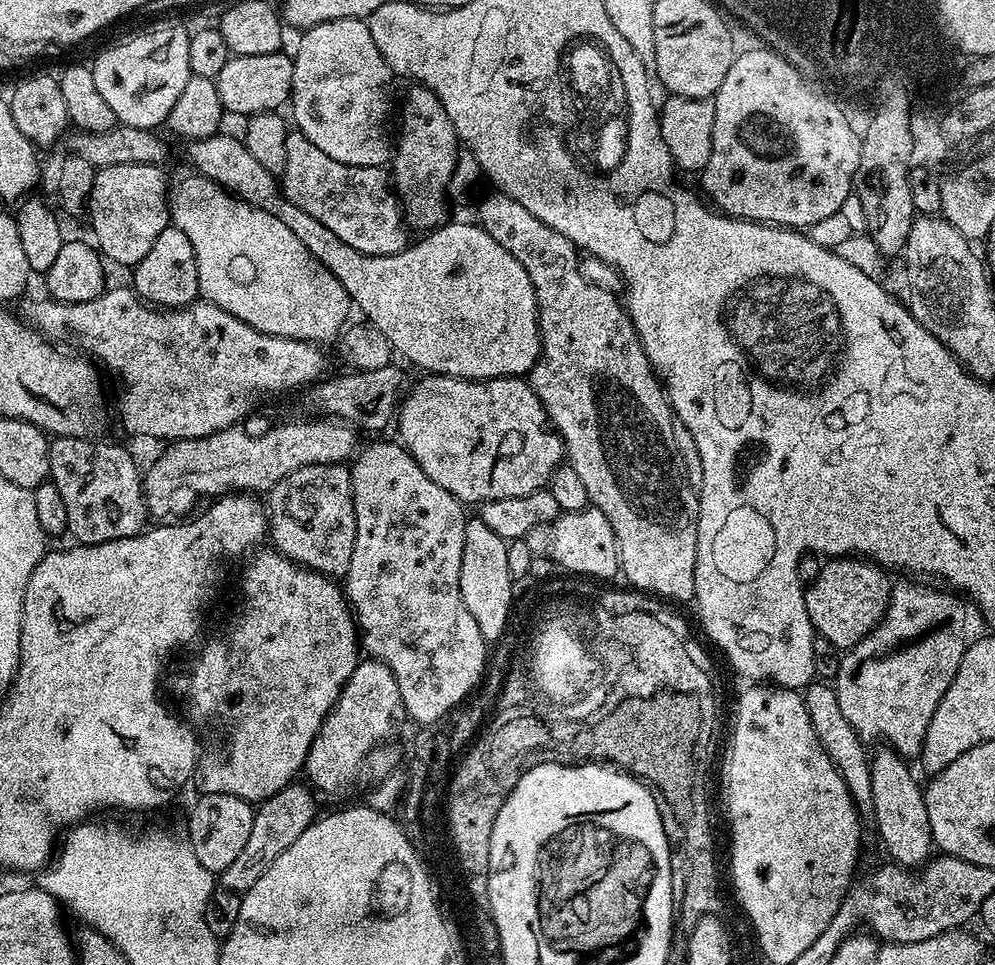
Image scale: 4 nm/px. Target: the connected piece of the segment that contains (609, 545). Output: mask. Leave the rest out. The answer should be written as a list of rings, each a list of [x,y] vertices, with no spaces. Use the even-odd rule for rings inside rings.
[[[591,506],[573,512],[561,512],[551,525],[550,546],[553,565],[557,569],[565,568],[565,573],[575,574],[580,578],[608,580],[620,572],[620,555],[614,538],[614,526],[602,510]]]

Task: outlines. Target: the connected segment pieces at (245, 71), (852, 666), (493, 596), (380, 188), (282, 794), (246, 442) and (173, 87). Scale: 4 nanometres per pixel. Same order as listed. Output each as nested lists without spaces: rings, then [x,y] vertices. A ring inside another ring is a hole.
[[[281,50],[274,54],[229,55],[226,66],[216,76],[218,98],[222,100],[225,113],[241,118],[257,116],[260,112],[276,112],[289,103],[294,82],[293,57]]]
[[[904,578],[901,584],[893,583],[888,609],[879,624],[872,629],[871,634],[862,637],[841,655],[834,687],[842,715],[846,717],[846,722],[850,722],[850,726],[854,726],[861,740],[880,740],[876,742],[883,742],[901,756],[916,758],[924,747],[930,718],[934,718],[934,710],[938,710],[942,694],[950,690],[950,682],[954,682],[954,674],[958,674],[958,666],[964,657],[970,635],[965,601],[955,591],[943,587],[931,588],[928,582],[911,584],[908,580],[911,579]]]
[[[472,518],[464,525],[464,545],[462,546],[462,570],[460,571],[460,593],[466,610],[478,624],[485,642],[496,642],[508,624],[508,611],[512,608],[512,587],[514,581],[510,566],[506,562],[508,541],[503,540],[486,522]]]
[[[298,130],[289,131],[286,138],[282,187],[286,198],[290,198],[298,210],[306,210],[310,218],[318,218],[326,230],[362,254],[394,254],[409,243],[410,232],[402,226],[402,209],[389,173],[384,168],[359,168],[334,162],[330,154],[322,154],[322,150]]]
[[[288,784],[282,790],[278,790],[278,794],[255,805],[250,834],[246,837],[246,846],[242,846],[242,854],[238,854],[238,858],[234,858],[234,862],[230,862],[230,866],[226,866],[226,870],[219,873],[218,884],[221,889],[237,894],[247,892],[272,865],[274,858],[278,858],[278,854],[287,850],[296,841],[298,834],[302,834],[302,830],[309,828],[312,821],[317,819],[318,811],[316,812],[316,804],[312,801],[313,789],[301,784]]]
[[[335,418],[312,419],[316,420],[284,420],[257,436],[243,432],[243,427],[237,426],[218,430],[218,434],[210,434],[202,440],[171,441],[165,447],[168,449],[149,466],[148,472],[146,468],[142,476],[147,515],[157,516],[155,519],[160,522],[184,518],[197,507],[195,504],[203,496],[267,494],[286,478],[286,474],[294,474],[294,470],[302,466],[344,464],[357,451],[357,433]]]
[[[164,24],[98,53],[96,61],[91,61],[94,86],[98,86],[98,94],[114,110],[119,123],[156,130],[167,121],[174,102],[178,102],[186,82],[193,76],[189,35],[189,29],[180,24]]]

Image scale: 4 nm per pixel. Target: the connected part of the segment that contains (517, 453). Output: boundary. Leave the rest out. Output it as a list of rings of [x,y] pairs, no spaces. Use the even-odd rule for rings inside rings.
[[[428,374],[420,379],[424,380],[418,381],[413,388],[411,385],[403,393],[398,411],[394,416],[394,428],[400,431],[399,443],[404,445],[406,451],[414,458],[414,462],[418,462],[418,466],[422,466],[422,474],[426,474],[426,478],[438,482],[438,486],[442,486],[442,490],[450,490],[450,494],[454,494],[454,498],[459,500],[461,504],[479,506],[487,500],[520,498],[531,492],[537,492],[537,490],[547,485],[549,478],[554,474],[554,470],[565,459],[564,439],[556,433],[552,423],[548,421],[548,415],[544,413],[544,407],[538,402],[538,398],[528,384],[527,379],[503,376],[497,380],[463,380],[453,376],[438,376],[435,374]]]

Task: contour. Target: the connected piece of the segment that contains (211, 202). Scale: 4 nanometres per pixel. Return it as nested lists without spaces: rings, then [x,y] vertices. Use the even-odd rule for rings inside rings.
[[[192,174],[189,180],[184,180],[180,185],[173,187],[170,192],[170,220],[178,230],[182,230],[182,234],[186,234],[186,238],[190,238],[190,246],[194,246],[194,258],[198,266],[198,282],[200,283],[200,296],[207,300],[209,304],[216,304],[222,310],[226,310],[230,314],[234,314],[234,318],[238,318],[242,322],[246,322],[250,326],[254,326],[254,330],[265,332],[266,334],[274,334],[282,338],[294,338],[295,340],[310,340],[313,342],[325,342],[337,335],[345,327],[346,321],[349,319],[348,308],[350,312],[350,301],[346,290],[342,286],[342,282],[338,282],[338,278],[334,278],[330,274],[330,270],[326,270],[317,260],[306,250],[306,246],[302,246],[302,242],[296,237],[287,226],[282,226],[282,222],[278,222],[278,218],[274,218],[270,214],[266,214],[266,210],[257,210],[251,204],[245,204],[244,201],[236,199],[231,192],[225,192],[219,188],[213,180],[207,180],[199,174]]]

